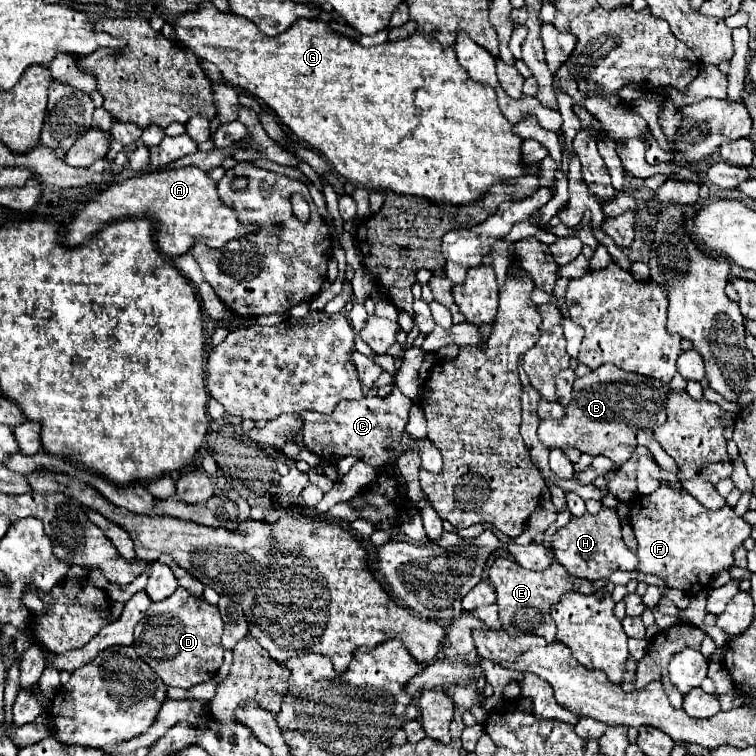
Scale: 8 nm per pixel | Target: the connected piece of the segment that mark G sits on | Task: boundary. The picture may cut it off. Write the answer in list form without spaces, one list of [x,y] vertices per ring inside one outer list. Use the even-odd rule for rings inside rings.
[[[203,3],[201,9],[197,9],[193,13],[185,13],[183,17],[179,17],[177,23],[175,23],[175,29],[177,29],[177,39],[183,45],[187,45],[197,57],[215,63],[227,83],[231,83],[235,87],[241,87],[241,89],[249,91],[251,95],[263,99],[263,103],[281,119],[283,125],[287,125],[301,141],[305,141],[307,145],[317,149],[321,155],[325,155],[327,161],[331,163],[331,167],[341,177],[345,177],[348,182],[353,183],[355,186],[367,187],[371,191],[395,191],[399,195],[425,197],[425,199],[429,199],[429,201],[433,201],[437,205],[441,205],[441,203],[469,205],[473,201],[483,199],[485,193],[489,191],[489,187],[495,185],[499,179],[523,177],[531,169],[531,165],[525,163],[523,153],[521,153],[523,139],[517,137],[511,131],[513,123],[509,123],[507,117],[501,113],[495,89],[469,79],[467,71],[457,63],[455,49],[449,47],[449,45],[441,45],[435,37],[429,37],[425,33],[413,33],[407,39],[401,39],[401,41],[395,41],[395,43],[381,43],[381,45],[375,45],[375,47],[361,47],[357,41],[351,41],[349,37],[335,33],[327,23],[323,23],[319,19],[299,19],[285,33],[281,33],[277,37],[267,37],[247,17],[241,17],[241,15],[235,15],[235,13],[221,13],[213,3]]]

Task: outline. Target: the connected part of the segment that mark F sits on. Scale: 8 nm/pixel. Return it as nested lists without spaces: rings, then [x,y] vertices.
[[[667,483],[651,495],[637,497],[629,505],[629,521],[637,539],[637,569],[661,577],[687,595],[705,591],[717,573],[733,567],[733,551],[751,535],[751,525],[733,507],[709,511],[685,489],[677,491]]]

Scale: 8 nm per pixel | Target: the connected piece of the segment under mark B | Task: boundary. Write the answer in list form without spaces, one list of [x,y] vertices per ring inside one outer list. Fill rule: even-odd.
[[[601,365],[585,377],[577,377],[573,385],[573,399],[565,419],[541,419],[539,441],[547,447],[575,447],[591,457],[605,455],[615,465],[625,465],[637,445],[653,435],[653,429],[665,423],[665,401],[669,391],[657,379],[621,371],[613,365]]]

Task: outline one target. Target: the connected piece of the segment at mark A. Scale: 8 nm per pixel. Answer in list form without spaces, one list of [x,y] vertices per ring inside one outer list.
[[[183,167],[143,173],[139,177],[107,187],[73,217],[63,235],[63,243],[67,247],[77,247],[113,221],[141,217],[155,221],[157,247],[167,257],[183,255],[195,243],[205,243],[207,247],[217,249],[223,247],[227,241],[239,239],[255,229],[253,225],[239,223],[235,211],[219,201],[217,183],[205,171],[197,167]]]

